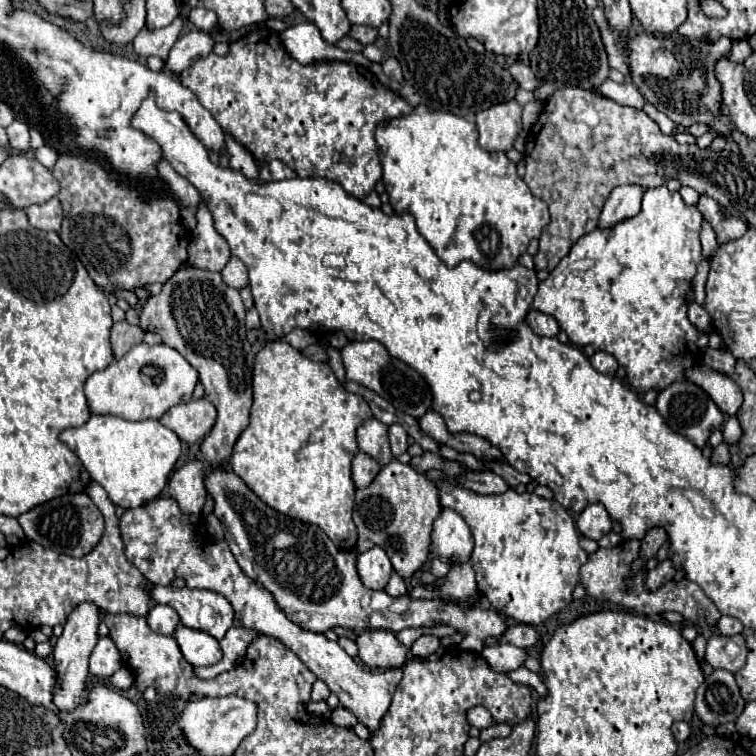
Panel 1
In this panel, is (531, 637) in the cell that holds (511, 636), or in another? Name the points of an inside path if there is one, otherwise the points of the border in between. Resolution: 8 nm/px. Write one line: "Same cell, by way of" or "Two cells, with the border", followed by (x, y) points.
Same cell, by way of (520, 643)

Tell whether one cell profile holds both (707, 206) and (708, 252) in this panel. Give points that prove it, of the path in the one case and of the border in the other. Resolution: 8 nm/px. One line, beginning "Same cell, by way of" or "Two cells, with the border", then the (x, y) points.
Two cells, with the border (704, 221), (707, 221), (713, 227), (713, 230), (715, 231), (717, 237), (717, 242), (720, 245)

